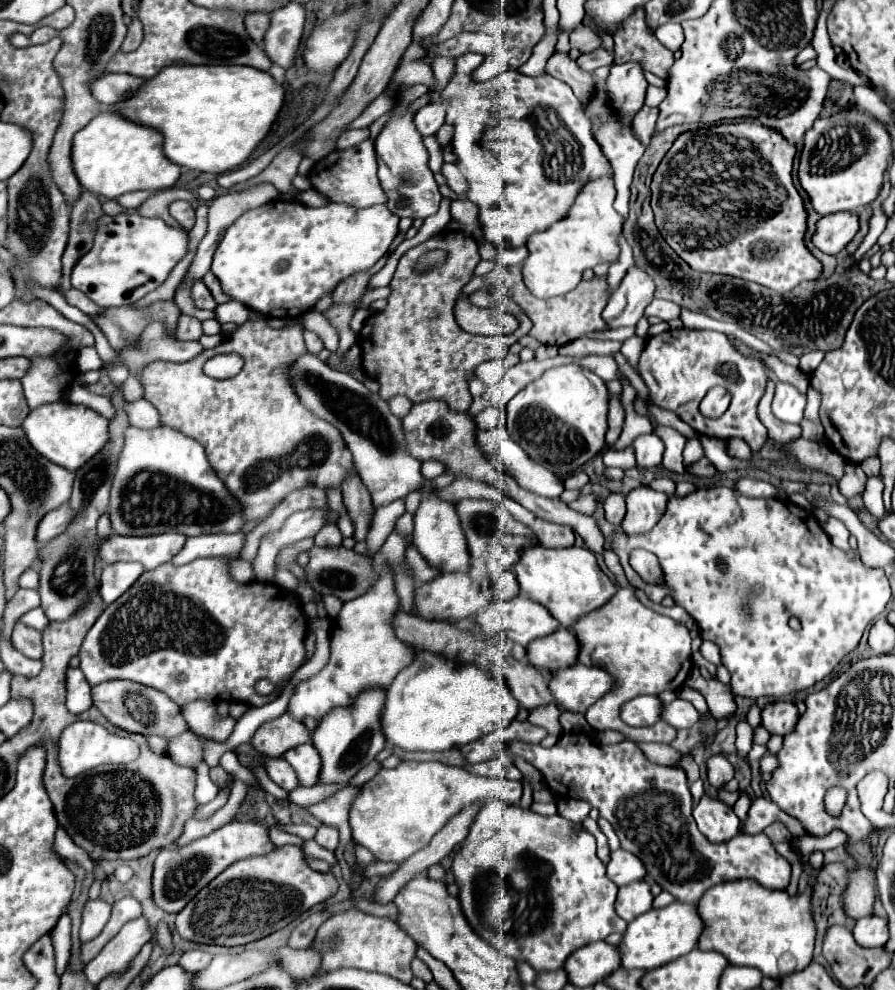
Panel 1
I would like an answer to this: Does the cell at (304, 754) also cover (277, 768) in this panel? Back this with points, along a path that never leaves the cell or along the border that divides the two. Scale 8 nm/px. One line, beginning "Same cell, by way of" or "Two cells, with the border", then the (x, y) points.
Two cells, with the border (282, 757), (297, 772), (300, 786)

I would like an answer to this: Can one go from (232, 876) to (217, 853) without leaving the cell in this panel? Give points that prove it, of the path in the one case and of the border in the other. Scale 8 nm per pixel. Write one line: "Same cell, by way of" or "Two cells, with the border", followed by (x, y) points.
Two cells, with the border (176, 914), (180, 913), (203, 887), (206, 887), (215, 877), (218, 877), (229, 865), (247, 857), (266, 855), (266, 852), (272, 851), (276, 846)

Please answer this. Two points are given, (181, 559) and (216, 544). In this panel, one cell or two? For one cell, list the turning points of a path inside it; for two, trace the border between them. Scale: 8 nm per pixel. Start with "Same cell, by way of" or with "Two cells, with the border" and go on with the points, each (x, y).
Same cell, by way of (209, 541)

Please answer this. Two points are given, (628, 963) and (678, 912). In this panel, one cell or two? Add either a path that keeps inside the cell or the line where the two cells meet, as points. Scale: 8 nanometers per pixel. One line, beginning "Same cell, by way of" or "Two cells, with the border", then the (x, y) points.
Same cell, by way of (649, 959)

